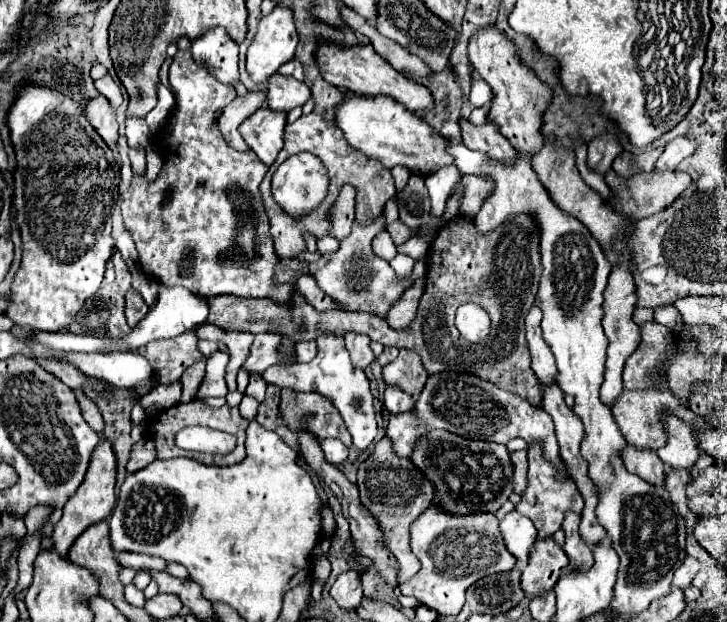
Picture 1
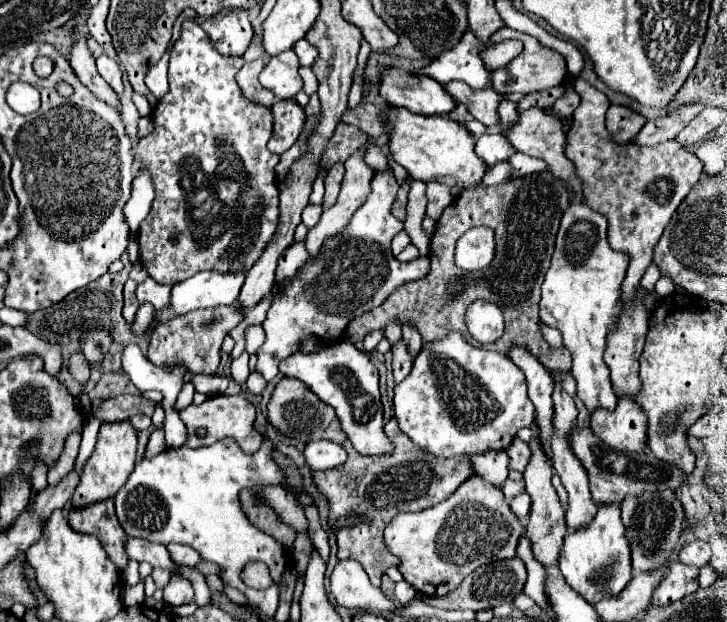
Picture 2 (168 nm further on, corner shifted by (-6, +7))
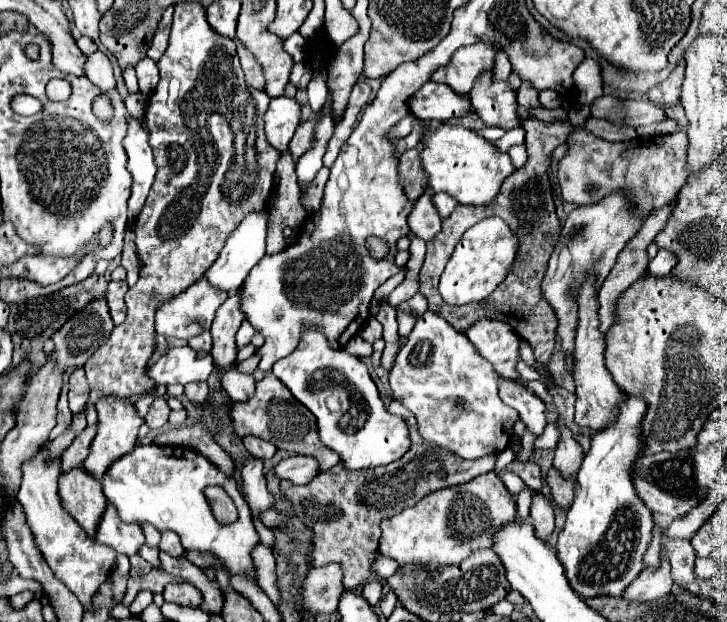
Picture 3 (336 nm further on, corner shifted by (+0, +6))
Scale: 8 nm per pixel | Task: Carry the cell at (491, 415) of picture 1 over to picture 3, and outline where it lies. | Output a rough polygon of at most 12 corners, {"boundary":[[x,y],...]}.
{"boundary":[[427,310],[389,374],[423,440],[507,448],[519,418],[467,336]]}

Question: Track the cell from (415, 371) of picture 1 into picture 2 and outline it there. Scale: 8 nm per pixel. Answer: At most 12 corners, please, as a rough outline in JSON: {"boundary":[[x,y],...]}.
{"boundary":[[413,323],[403,325],[403,339],[411,355],[421,351],[423,341]]}

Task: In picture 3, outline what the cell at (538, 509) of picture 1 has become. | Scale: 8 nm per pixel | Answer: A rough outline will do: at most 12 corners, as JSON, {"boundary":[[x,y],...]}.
{"boundary":[[481,320],[465,336],[501,378],[517,372],[519,338],[507,324]]}

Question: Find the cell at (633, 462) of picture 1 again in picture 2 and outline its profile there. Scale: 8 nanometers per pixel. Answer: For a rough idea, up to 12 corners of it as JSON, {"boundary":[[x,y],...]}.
{"boundary":[[619,395],[591,413],[591,431],[619,451],[641,451],[647,415]]}

